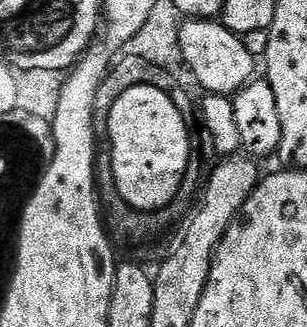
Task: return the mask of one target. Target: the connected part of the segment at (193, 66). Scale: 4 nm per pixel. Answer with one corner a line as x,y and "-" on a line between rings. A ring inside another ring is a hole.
186,19
179,27
179,45
182,64
195,77
207,94
233,95
243,89
255,76
256,59
244,47
237,33
228,31
226,26
214,19

